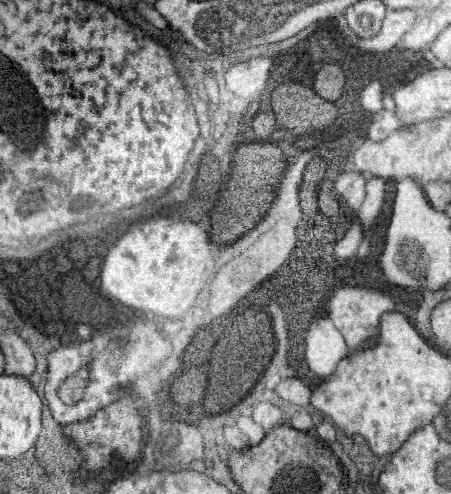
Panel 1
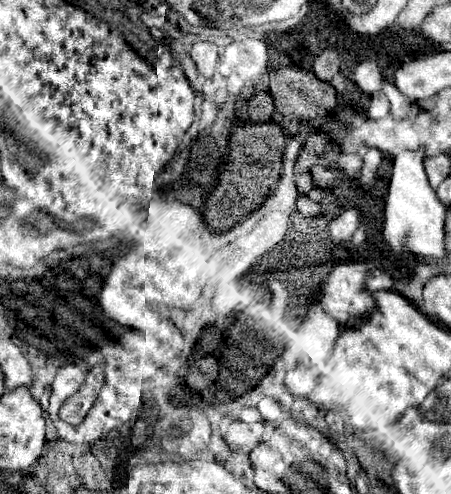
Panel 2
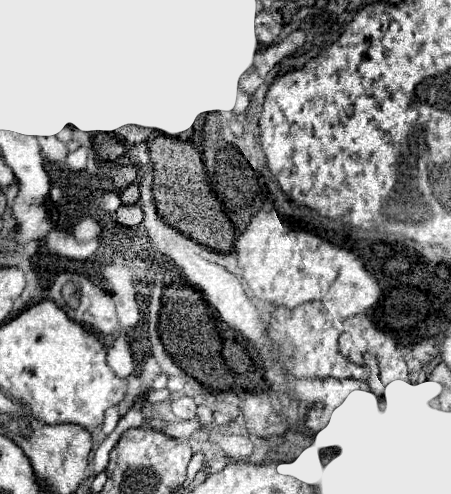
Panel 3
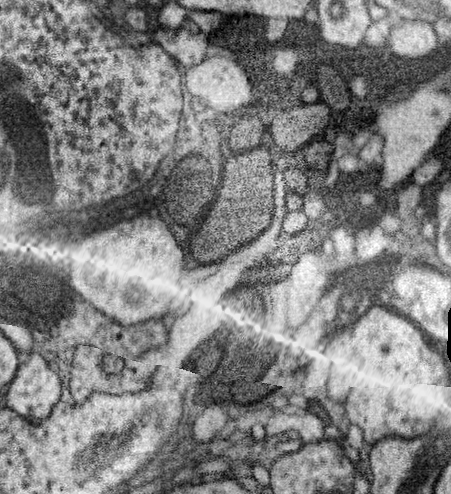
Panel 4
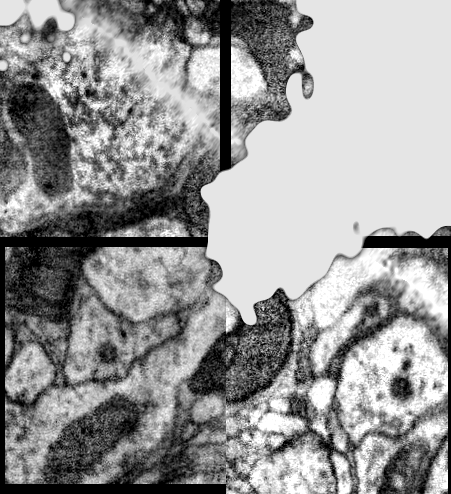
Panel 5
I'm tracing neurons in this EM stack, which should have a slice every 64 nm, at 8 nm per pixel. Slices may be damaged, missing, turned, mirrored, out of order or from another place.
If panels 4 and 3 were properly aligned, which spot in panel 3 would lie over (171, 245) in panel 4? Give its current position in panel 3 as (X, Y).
(251, 237)

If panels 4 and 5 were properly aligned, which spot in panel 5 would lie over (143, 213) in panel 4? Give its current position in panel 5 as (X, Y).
(164, 212)

